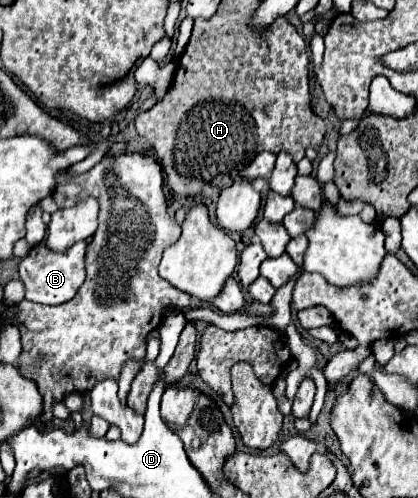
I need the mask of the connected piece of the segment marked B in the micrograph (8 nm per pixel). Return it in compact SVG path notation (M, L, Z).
M85 241L75 243L69 251L63 255L55 255L55 251L49 251L45 243L35 245L29 255L19 263L19 277L25 283L25 299L43 303L43 305L61 305L69 299L75 297L79 287L85 281L85 267L83 267L83 257L85 257Z

